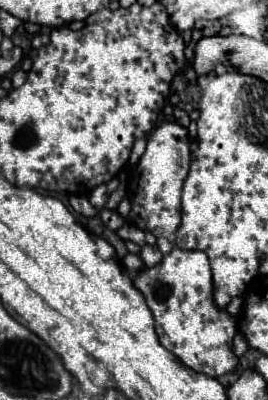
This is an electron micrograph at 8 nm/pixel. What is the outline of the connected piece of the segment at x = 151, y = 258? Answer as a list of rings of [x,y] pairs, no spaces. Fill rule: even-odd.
[[[142,245],[140,259],[144,261],[146,267],[152,267],[152,265],[156,265],[162,259],[162,253],[160,253],[160,249],[156,245]]]

